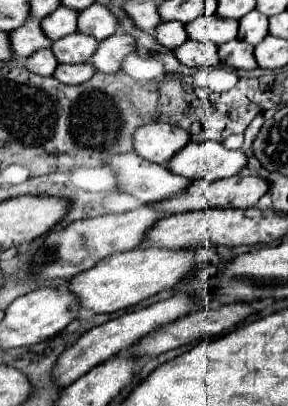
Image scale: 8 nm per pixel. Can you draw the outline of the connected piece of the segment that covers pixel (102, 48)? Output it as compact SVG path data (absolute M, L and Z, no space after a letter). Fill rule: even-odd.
M116 33L98 43L98 49L88 59L88 63L100 73L116 73L124 57L134 51L134 43L136 41L132 41L132 37L128 37L126 33Z

